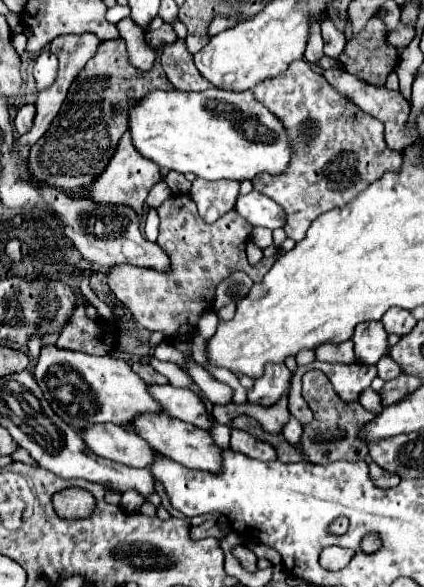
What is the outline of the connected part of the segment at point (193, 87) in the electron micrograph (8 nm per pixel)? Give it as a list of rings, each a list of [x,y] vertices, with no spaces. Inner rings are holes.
[[[176,41],[164,47],[162,67],[170,79],[170,83],[180,91],[206,91],[212,83],[206,83],[204,77],[196,71],[192,55],[186,51],[184,41]]]

